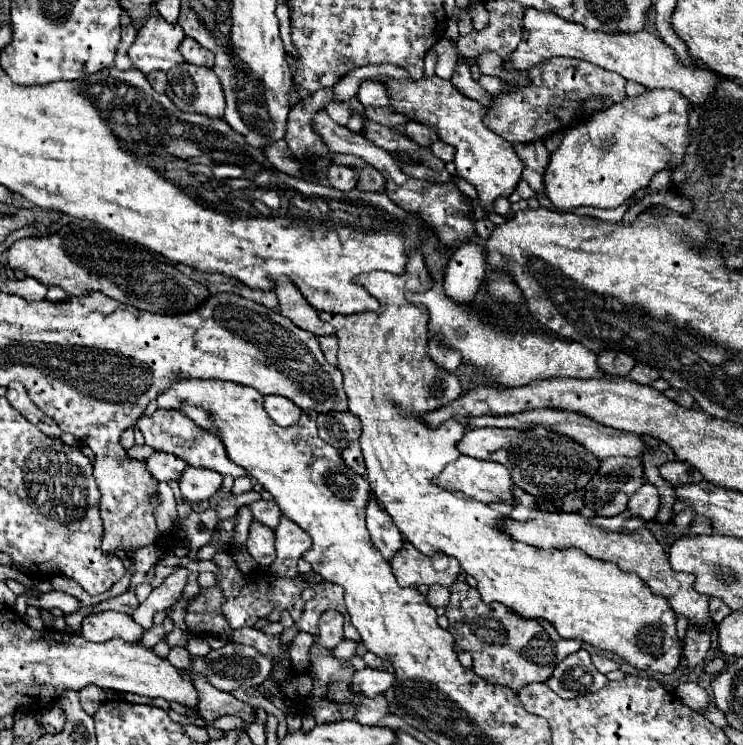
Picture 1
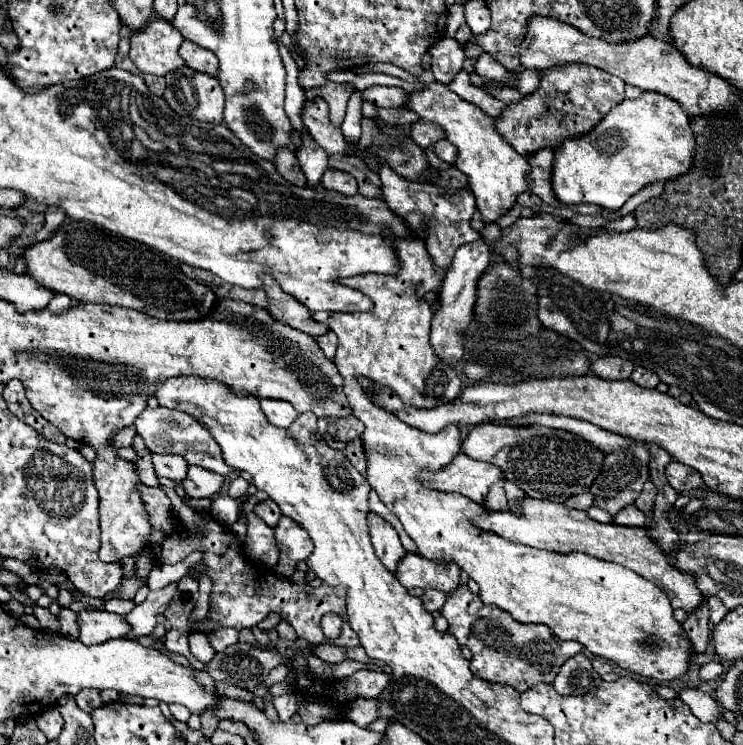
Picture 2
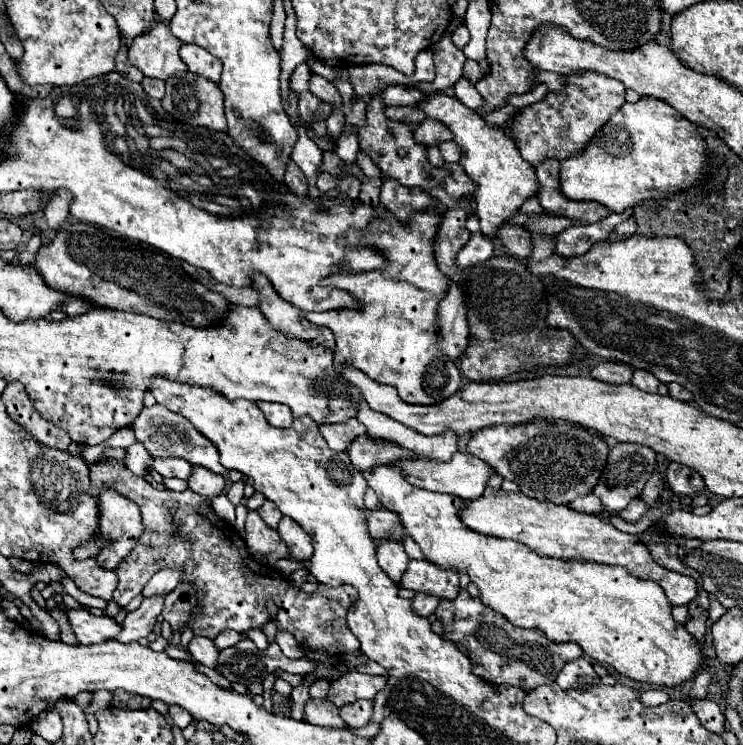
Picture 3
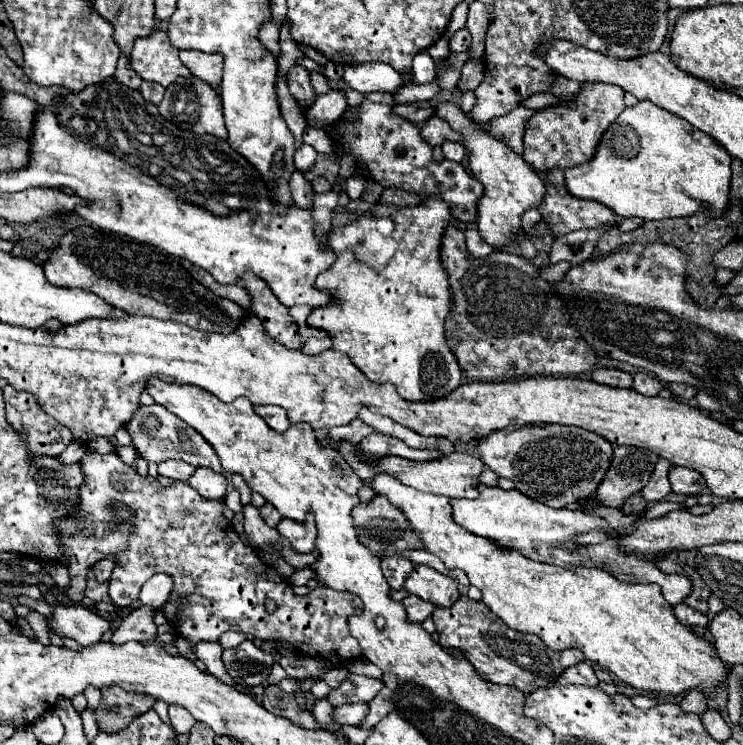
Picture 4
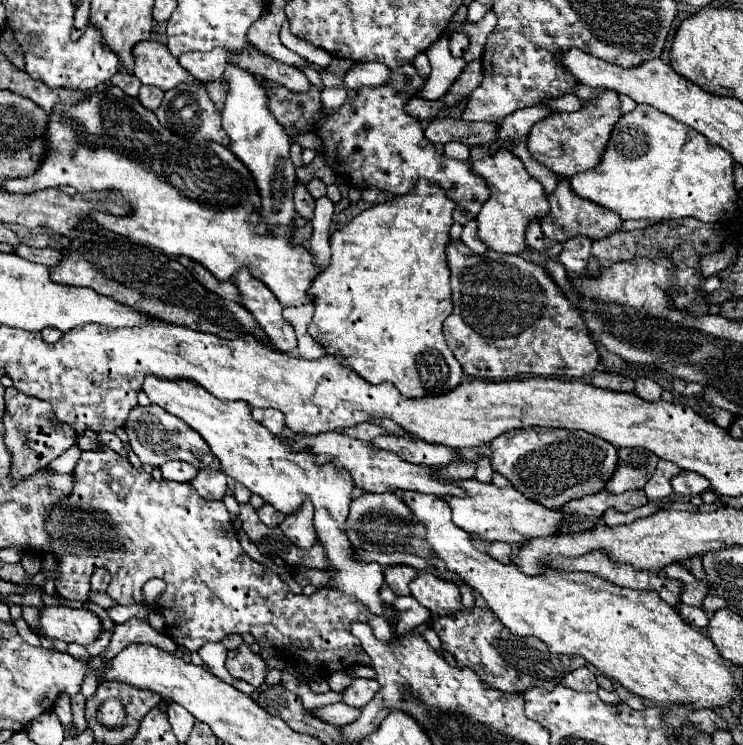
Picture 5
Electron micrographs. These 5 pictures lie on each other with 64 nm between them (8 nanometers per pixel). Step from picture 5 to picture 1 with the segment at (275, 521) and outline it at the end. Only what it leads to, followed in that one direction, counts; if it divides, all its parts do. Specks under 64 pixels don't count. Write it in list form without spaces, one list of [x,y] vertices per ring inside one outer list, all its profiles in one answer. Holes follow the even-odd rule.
[[[256,500],[250,504],[250,510],[254,514],[254,520],[256,522],[264,522],[268,528],[276,528],[278,526],[278,520],[282,516],[280,508],[274,504],[274,502],[266,502],[266,500]]]

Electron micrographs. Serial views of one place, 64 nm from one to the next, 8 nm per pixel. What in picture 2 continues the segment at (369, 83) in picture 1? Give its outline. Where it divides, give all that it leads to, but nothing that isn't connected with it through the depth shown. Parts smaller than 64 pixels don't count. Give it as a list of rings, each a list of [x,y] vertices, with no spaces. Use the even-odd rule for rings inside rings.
[[[370,86],[362,90],[362,100],[372,102],[380,108],[396,108],[406,102],[406,92],[402,88],[388,88],[388,86]]]

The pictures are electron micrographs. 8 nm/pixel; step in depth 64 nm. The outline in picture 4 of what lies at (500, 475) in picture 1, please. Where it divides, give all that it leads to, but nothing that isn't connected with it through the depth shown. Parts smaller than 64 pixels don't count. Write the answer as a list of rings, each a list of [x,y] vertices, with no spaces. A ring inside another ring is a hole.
[[[342,442],[338,446],[338,450],[342,452],[342,456],[346,458],[346,462],[354,468],[354,472],[366,482],[370,484],[372,476],[386,472],[396,476],[402,484],[412,486],[416,490],[422,492],[432,492],[432,494],[444,494],[450,498],[476,498],[478,496],[478,486],[480,486],[480,474],[484,470],[484,464],[480,458],[474,458],[470,454],[460,454],[460,452],[452,452],[450,456],[444,456],[440,460],[428,460],[428,462],[414,462],[414,460],[406,460],[406,458],[398,458],[398,456],[388,456],[376,464],[364,462],[358,454],[356,454],[356,446]]]

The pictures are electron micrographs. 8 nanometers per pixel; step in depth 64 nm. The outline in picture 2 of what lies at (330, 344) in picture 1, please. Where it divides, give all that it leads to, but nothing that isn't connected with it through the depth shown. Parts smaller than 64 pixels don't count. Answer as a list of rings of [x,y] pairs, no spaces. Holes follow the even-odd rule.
[[[330,331],[329,333],[325,335],[316,337],[316,340],[320,348],[322,348],[326,357],[330,358],[330,360],[333,360],[336,354],[337,345],[338,345],[338,339],[336,334]]]

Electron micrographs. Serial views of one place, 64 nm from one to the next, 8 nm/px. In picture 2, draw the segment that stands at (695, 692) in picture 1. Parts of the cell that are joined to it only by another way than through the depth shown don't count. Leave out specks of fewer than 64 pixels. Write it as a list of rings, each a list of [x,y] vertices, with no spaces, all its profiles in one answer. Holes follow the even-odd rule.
[[[686,686],[686,688],[680,690],[678,698],[680,698],[684,704],[688,704],[690,710],[692,710],[692,714],[694,714],[696,718],[700,718],[702,722],[716,722],[718,716],[720,716],[718,704],[716,704],[706,692],[702,692],[700,688],[690,688],[690,686]]]

